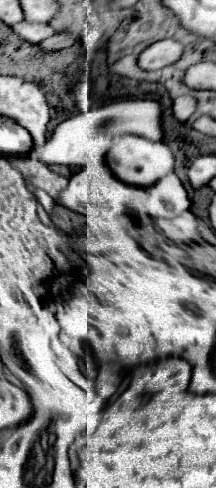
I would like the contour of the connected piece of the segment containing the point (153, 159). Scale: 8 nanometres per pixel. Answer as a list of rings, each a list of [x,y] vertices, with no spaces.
[[[141,136],[115,138],[115,176],[131,186],[147,188],[171,174],[175,166],[173,154],[163,142]]]

